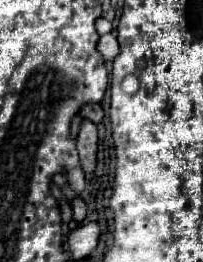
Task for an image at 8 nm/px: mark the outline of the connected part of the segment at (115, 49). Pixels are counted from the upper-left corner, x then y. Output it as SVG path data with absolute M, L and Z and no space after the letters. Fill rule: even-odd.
M113 33L101 35L101 39L97 43L97 49L105 57L105 61L113 61L119 55L119 45L117 45L117 39L115 39Z

